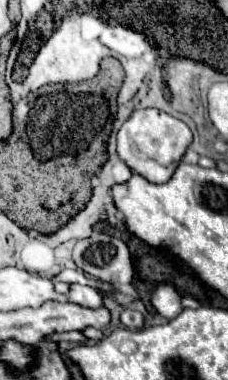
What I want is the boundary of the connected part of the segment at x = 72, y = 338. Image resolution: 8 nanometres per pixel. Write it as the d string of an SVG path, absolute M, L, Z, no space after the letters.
M66 331L66 333L52 333L52 335L46 335L48 341L54 341L58 343L59 350L69 349L80 345L80 343L86 343L88 339L80 333L80 331Z

